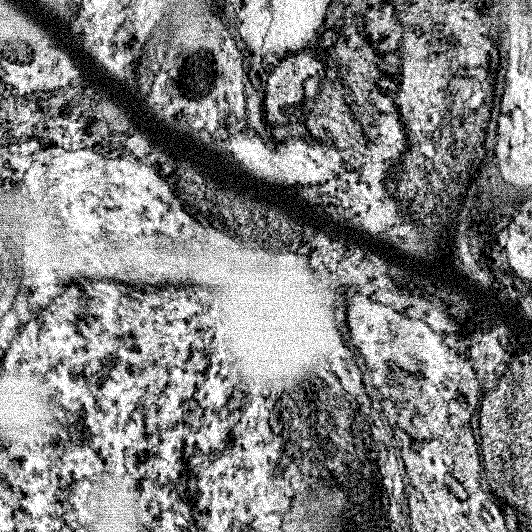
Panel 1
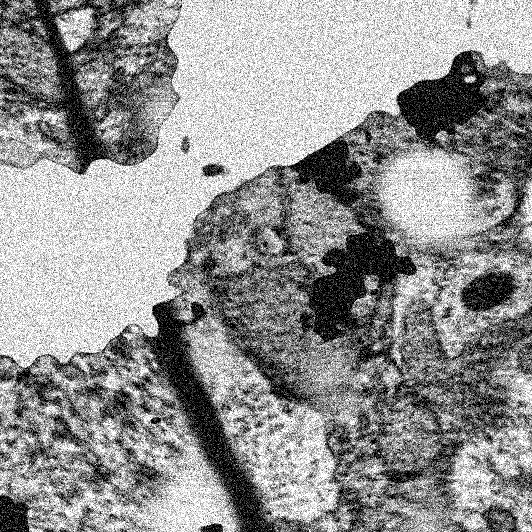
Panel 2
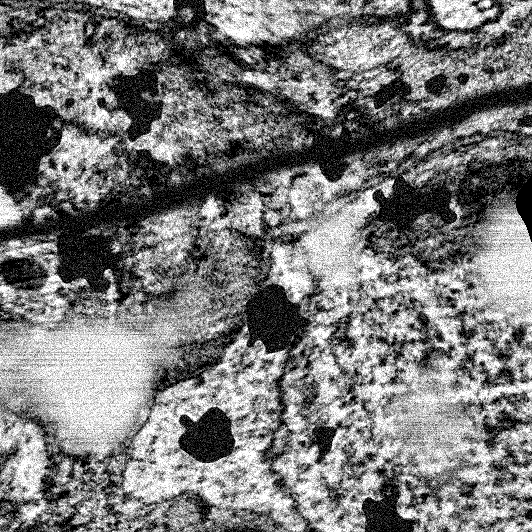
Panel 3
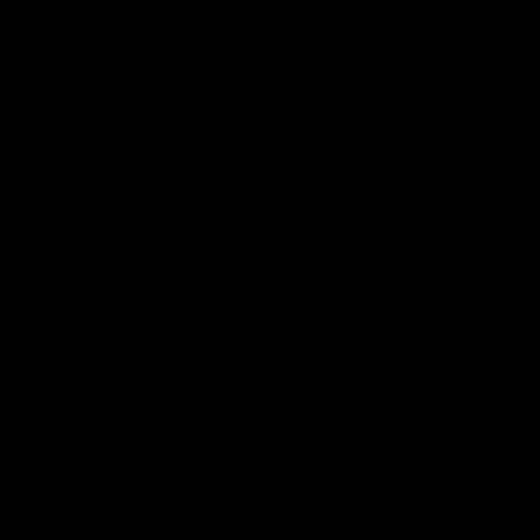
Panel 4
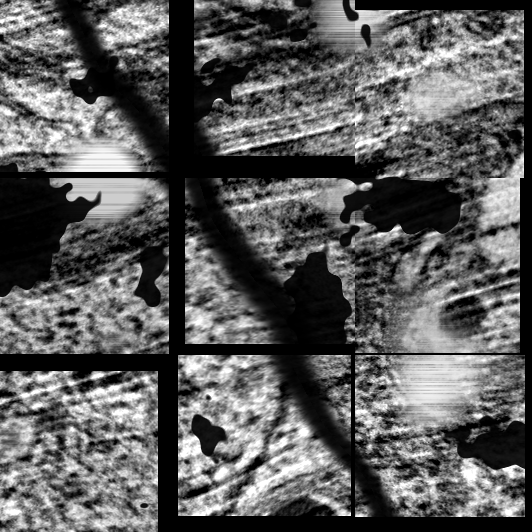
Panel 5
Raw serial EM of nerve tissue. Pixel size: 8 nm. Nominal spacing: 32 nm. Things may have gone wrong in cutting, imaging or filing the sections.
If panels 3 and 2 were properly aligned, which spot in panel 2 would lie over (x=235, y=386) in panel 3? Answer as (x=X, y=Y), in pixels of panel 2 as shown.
(x=252, y=420)

